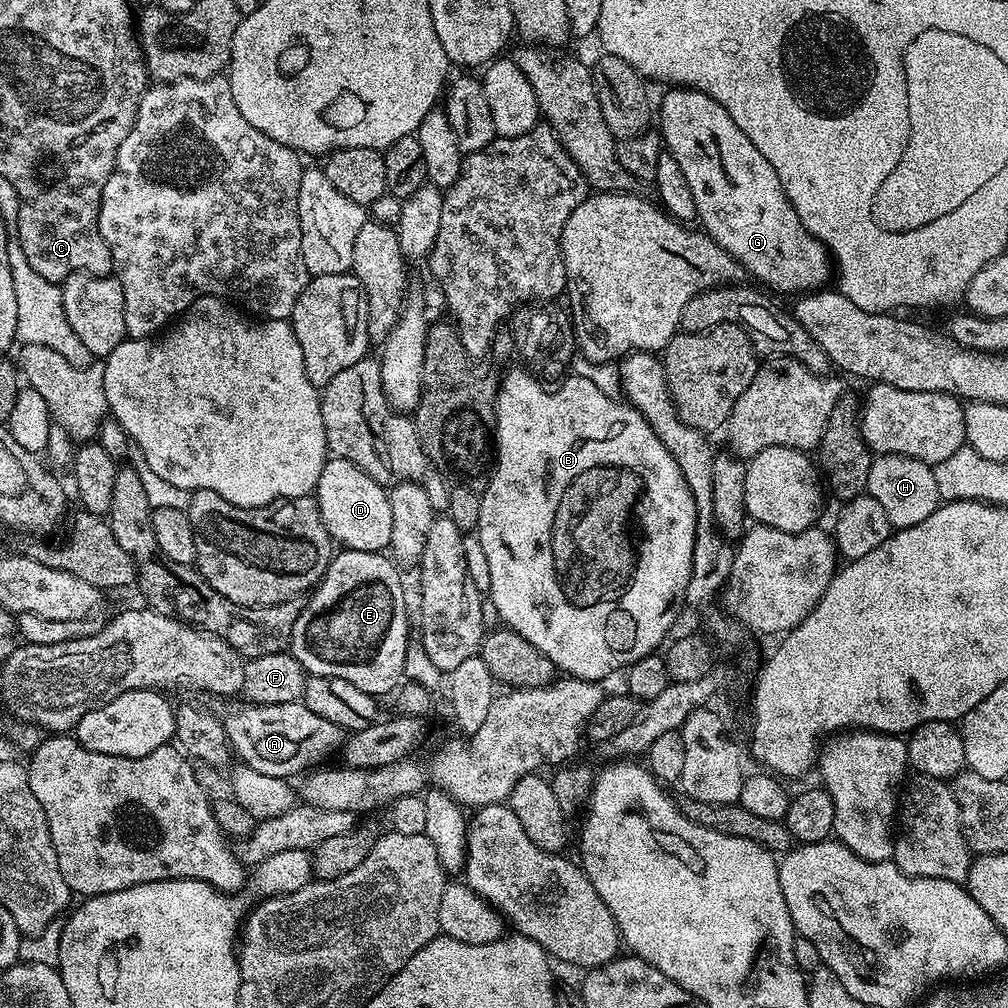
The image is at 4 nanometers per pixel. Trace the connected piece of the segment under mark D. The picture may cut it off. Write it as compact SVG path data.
M329 458L316 483L315 497L322 522L337 545L363 552L383 553L391 545L394 514L390 510L389 489L374 482L354 462Z

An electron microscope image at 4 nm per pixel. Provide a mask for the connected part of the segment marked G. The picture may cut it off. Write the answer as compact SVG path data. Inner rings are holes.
M672 86L667 90L669 92L660 100L660 108L658 104L658 131L664 137L666 151L678 161L678 166L682 166L686 182L690 182L699 227L729 252L744 267L745 273L761 280L765 289L791 294L823 289L828 275L834 272L830 253L821 240L814 239L806 226L802 226L802 218L798 218L794 206L786 198L782 182L778 182L778 174L774 174L774 166L766 162L762 150L738 130L738 122L726 114L726 106L714 102L705 92L687 86Z

